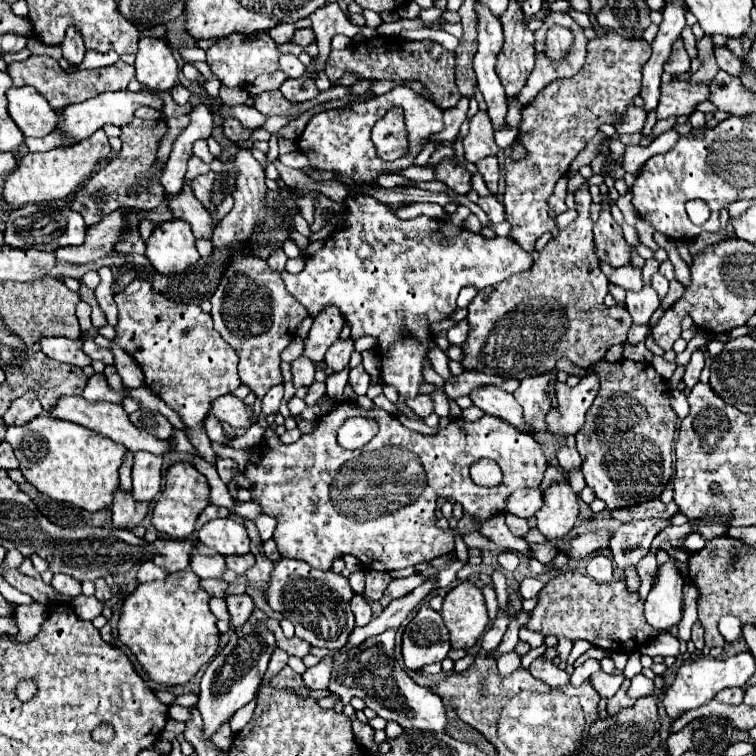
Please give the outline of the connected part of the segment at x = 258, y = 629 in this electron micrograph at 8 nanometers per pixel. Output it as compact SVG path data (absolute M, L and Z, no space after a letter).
M247 621L243 627L239 627L229 643L213 657L209 667L205 669L199 685L199 703L197 709L201 711L203 717L203 739L211 741L211 737L221 729L221 725L229 723L233 713L241 707L245 707L257 693L261 679L267 671L269 657L275 649L275 639L273 635L259 625L257 621Z

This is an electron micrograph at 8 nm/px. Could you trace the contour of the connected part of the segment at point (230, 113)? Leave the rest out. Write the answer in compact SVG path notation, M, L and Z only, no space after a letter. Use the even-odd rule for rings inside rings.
M249 105L223 107L223 109L221 109L221 117L223 117L223 119L225 119L225 117L235 117L235 119L239 119L241 125L243 125L243 129L247 129L247 131L255 131L255 129L263 127L263 123L265 123L265 119L267 119L263 113L259 113L255 107L249 107Z

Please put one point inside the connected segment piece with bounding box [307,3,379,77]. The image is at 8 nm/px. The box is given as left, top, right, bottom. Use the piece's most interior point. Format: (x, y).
(329, 20)

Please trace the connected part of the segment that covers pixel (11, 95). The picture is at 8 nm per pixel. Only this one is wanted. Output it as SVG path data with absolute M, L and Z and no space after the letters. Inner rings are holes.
M11 87L7 91L9 115L27 137L45 137L55 129L57 113L35 87Z

